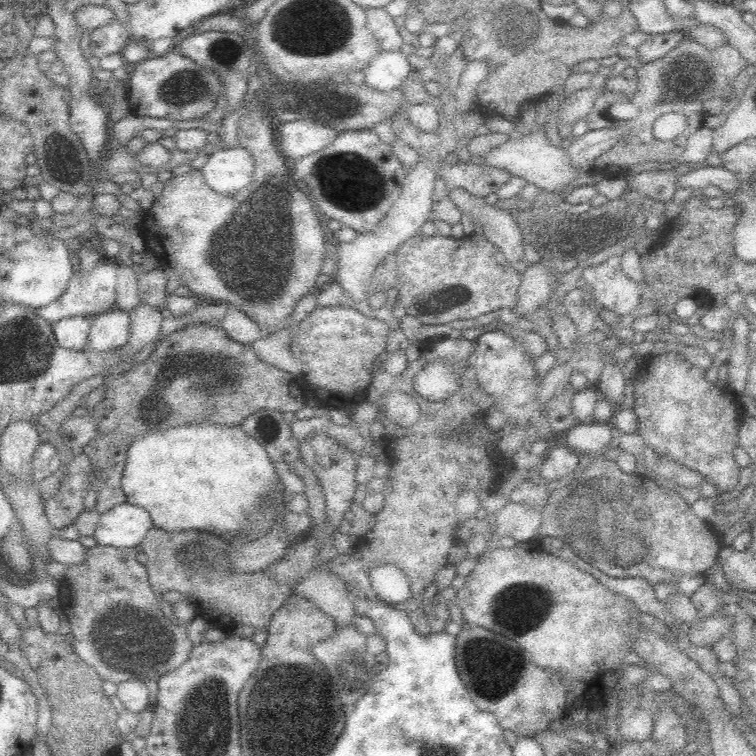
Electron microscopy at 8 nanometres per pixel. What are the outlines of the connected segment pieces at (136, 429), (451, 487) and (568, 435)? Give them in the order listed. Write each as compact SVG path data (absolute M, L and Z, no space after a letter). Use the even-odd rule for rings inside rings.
M202 323L190 324L157 342L145 355L133 361L129 371L119 374L106 374L103 386L103 399L88 414L97 420L98 430L91 442L83 447L83 453L101 466L96 475L97 497L94 509L102 514L117 504L124 502L121 479L127 460L130 444L154 430L166 430L172 426L188 426L198 422L220 424L220 426L239 425L250 414L262 409L276 409L283 412L298 412L306 406L304 390L297 385L295 376L260 360L251 345L238 343L228 337L220 325Z
M443 336L442 340L430 341L421 350L420 357L407 363L402 374L394 377L390 376L390 373L384 372L384 370L378 370L378 374L372 376L372 380L370 380L370 384L366 388L365 400L376 408L377 415L375 418L384 424L385 445L393 457L393 463L388 464L381 472L385 477L386 486L381 493L385 498L385 503L382 510L375 514L374 526L362 539L355 540L355 552L347 557L344 550L342 550L340 554L332 557L327 562L327 565L336 576L339 576L345 582L351 593L355 592L355 594L369 598L372 601L376 600L376 594L371 586L370 571L377 566L388 563L398 565L406 574L406 578L408 578L412 594L410 594L410 598L406 598L406 600L402 600L398 604L390 602L387 604L408 613L416 632L422 636L428 636L433 631L430 628L426 610L422 606L423 594L424 590L434 582L434 576L438 574L438 570L453 561L450 557L452 548L450 544L453 544L453 541L457 539L457 533L454 532L458 526L456 524L457 516L454 514L456 496L462 490L472 490L478 496L496 490L504 477L503 473L506 471L506 467L518 466L521 464L522 458L512 451L514 446L511 443L501 442L498 431L496 432L496 430L490 430L490 428L486 427L484 416L486 416L487 412L482 412L482 409L478 408L472 401L472 397L470 397L470 390L478 389L478 382L476 382L474 367L467 365L466 360L475 350L475 342L465 338L451 340ZM433 360L448 361L452 367L458 367L460 374L462 374L462 386L452 396L448 396L446 400L436 402L436 404L426 402L426 399L420 398L420 395L413 388L415 376L425 364ZM395 390L406 392L406 394L414 397L418 401L418 405L420 405L420 416L410 428L402 428L389 420L387 412L384 408L381 408L380 402L383 402L386 394Z
M577 423L562 436L566 445L576 452L602 452L611 441L612 427L607 423Z

